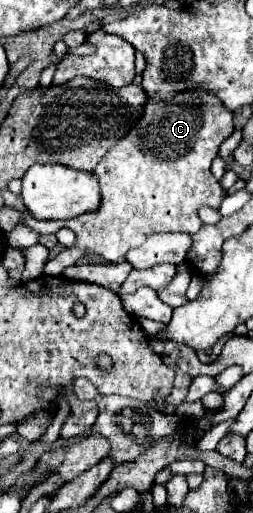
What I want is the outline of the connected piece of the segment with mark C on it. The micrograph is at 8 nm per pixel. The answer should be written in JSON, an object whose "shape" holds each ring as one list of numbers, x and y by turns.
{"shape":[[186,90,180,94,174,94,172,98,164,102,156,102,154,98,146,98,144,114,138,120,138,124,124,136,120,142,116,142,108,154,100,160,100,164,94,168,94,176,100,184,100,208,96,212,80,214,72,220,30,220,24,212,24,224,34,228,40,234,52,234,60,228,70,228,76,232,78,242,72,248,62,250,56,258,48,260,44,266,44,274,48,276,60,276,64,268,74,266,76,260,84,256,84,252,92,250,98,252,108,262,118,262,122,254,126,254,132,248,138,248,150,234,156,232,188,232,194,234,200,230,202,222,198,218,200,206,218,208,224,190,218,184,218,180,212,176,210,180,210,164,218,156,220,144,234,132,234,112,228,110,220,98,216,98,208,90]]}

